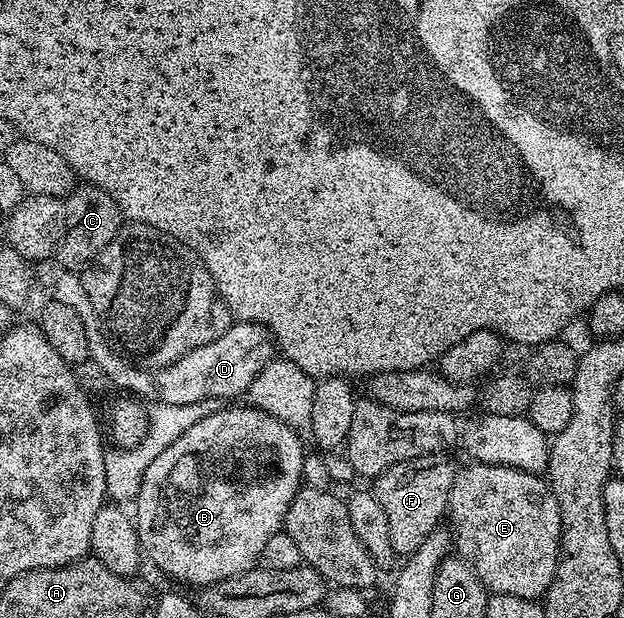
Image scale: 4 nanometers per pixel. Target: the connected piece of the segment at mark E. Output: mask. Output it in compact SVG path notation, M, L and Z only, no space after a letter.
M469 463L469 468L461 467L457 471L454 482L450 486L450 494L448 495L448 510L446 513L447 523L452 523L450 527L450 536L454 541L454 548L458 551L459 559L465 560L470 564L476 572L476 576L484 583L485 588L492 594L514 594L518 598L526 598L527 600L540 600L547 593L548 588L552 584L552 580L556 576L556 564L560 561L560 527L562 526L562 518L558 510L558 502L554 498L552 489L547 479L541 478L534 472L523 472L520 469L508 468L506 465L490 465Z

